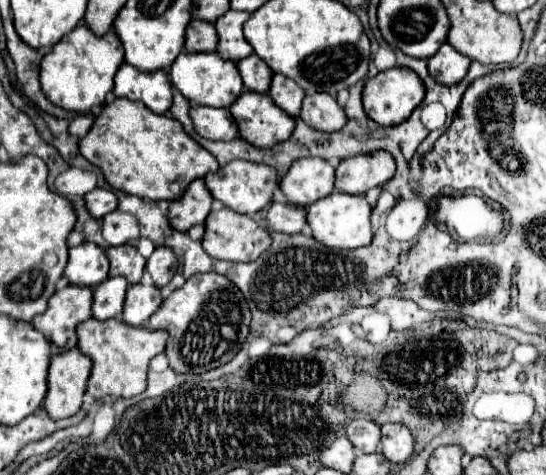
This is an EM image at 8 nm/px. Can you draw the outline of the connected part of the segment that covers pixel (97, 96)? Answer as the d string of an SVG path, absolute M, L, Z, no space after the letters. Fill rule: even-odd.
M78 24L70 34L66 34L58 44L54 44L42 58L40 82L42 90L50 102L60 108L86 114L92 106L104 104L104 98L114 88L114 74L124 62L124 48L114 30L102 36L92 34L86 24Z

